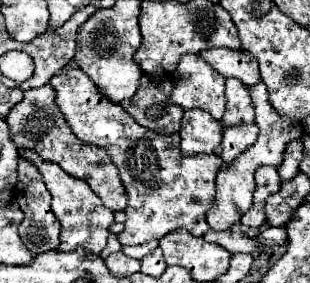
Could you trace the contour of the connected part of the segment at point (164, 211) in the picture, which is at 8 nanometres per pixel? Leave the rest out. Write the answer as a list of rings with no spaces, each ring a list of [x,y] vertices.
[[[80,68],[56,74],[52,78],[52,86],[56,90],[56,104],[60,106],[72,132],[86,144],[96,144],[108,150],[112,162],[120,170],[128,196],[124,230],[118,234],[118,242],[122,246],[160,240],[176,228],[186,228],[194,236],[204,236],[210,230],[206,212],[214,202],[214,178],[222,166],[220,156],[182,156],[178,148],[178,134],[158,134],[150,128],[138,126],[120,104],[108,102],[108,98],[98,92],[92,78],[88,78],[88,74]]]

